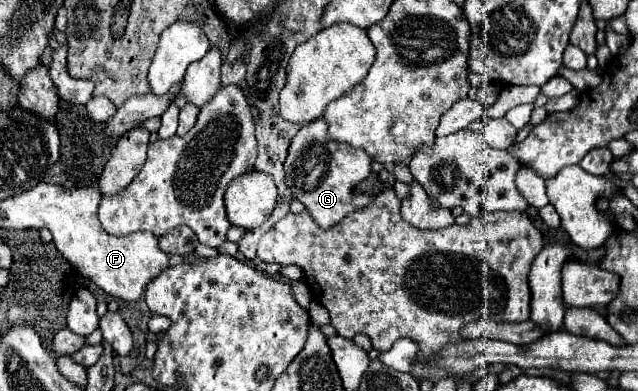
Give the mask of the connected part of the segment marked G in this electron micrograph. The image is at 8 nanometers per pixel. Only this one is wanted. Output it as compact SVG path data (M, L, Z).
M316 119L310 125L304 125L290 143L284 163L286 185L292 189L294 199L304 203L316 225L330 229L340 223L344 215L364 205L364 193L358 193L356 185L370 175L370 165L372 159L366 151L330 141L326 133L326 121Z

